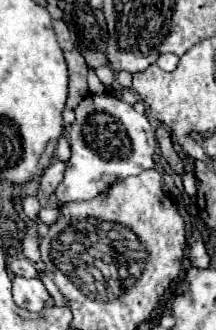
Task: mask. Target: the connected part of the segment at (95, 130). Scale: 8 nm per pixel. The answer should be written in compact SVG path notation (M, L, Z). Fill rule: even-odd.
M88 94L74 108L74 114L76 120L68 132L72 156L68 160L64 180L54 192L58 202L92 200L96 194L112 186L112 182L118 182L128 176L138 176L140 172L154 166L154 130L148 118L144 114L138 114L130 104L110 94Z

